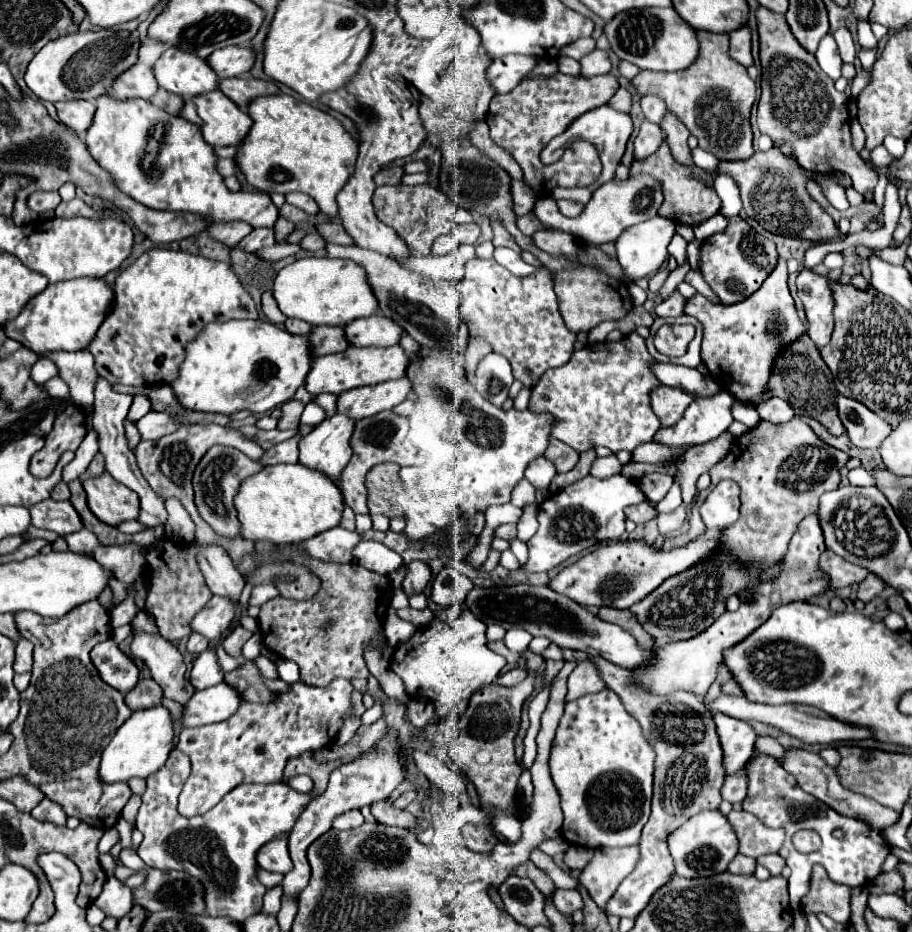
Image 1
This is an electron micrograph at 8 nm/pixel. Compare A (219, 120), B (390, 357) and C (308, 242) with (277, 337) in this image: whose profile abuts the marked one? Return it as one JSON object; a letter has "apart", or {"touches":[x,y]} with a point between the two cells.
{"A":"apart","B":{"touches":[308,371]},"C":"apart"}

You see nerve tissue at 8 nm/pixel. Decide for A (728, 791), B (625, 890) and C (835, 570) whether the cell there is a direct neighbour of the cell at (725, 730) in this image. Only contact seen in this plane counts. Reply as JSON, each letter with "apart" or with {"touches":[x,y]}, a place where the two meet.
{"A":{"touches":[734,772]},"B":{"touches":[719,744]},"C":"apart"}

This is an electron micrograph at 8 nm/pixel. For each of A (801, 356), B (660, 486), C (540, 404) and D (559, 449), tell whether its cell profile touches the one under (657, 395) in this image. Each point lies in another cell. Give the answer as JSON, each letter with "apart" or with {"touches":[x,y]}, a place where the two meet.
{"A":"apart","B":"apart","C":{"touches":[652,408]},"D":"apart"}

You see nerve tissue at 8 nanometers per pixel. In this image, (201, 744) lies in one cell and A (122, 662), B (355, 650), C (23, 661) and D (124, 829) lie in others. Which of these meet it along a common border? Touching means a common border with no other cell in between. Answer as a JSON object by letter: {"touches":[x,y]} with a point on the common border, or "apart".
{"A":"apart","B":{"touches":[328,684]},"C":"apart","D":"apart"}

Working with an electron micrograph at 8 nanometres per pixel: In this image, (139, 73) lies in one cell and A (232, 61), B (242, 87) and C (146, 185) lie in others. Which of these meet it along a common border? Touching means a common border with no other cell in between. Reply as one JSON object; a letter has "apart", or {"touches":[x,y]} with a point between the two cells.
{"A":"apart","B":"apart","C":{"touches":[125,100]}}

